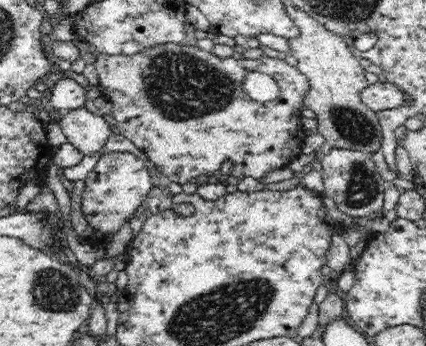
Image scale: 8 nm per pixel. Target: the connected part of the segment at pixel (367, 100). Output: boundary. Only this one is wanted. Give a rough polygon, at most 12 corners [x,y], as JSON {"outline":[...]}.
{"outline":[[383,78],[359,92],[376,113],[405,104],[403,91]]}

